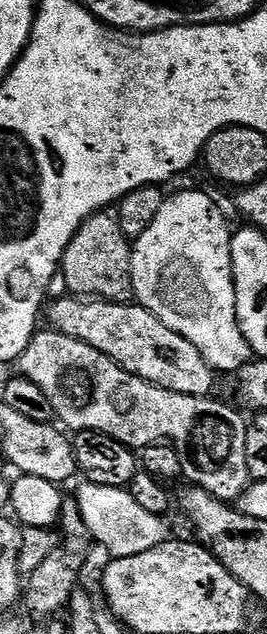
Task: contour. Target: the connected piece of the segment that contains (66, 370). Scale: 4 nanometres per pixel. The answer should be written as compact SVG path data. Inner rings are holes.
M39 330L34 333L32 342L16 362L17 375L23 380L31 380L52 402L55 417L67 424L71 433L99 432L116 438L116 442L127 444L129 448L143 450L150 445L165 442L178 452L177 467L181 475L186 475L195 488L205 488L211 496L227 502L237 501L251 483L248 474L248 461L244 459L244 438L247 421L234 408L214 400L210 396L189 396L164 390L139 376L125 372L112 358L100 354L88 342L68 338L68 334L53 330Z

